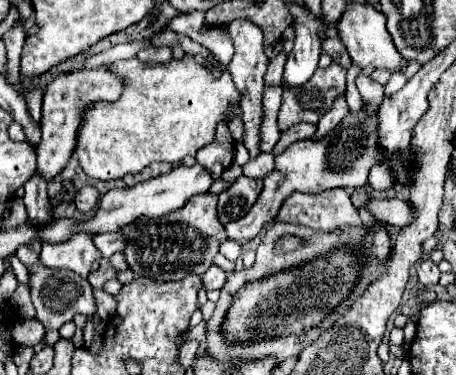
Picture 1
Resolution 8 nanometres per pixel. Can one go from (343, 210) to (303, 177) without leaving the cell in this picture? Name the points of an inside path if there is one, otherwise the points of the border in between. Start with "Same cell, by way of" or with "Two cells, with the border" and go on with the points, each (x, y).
Two cells, with the border (272, 222), (284, 200), (293, 193), (318, 193), (330, 188), (339, 187), (350, 191)

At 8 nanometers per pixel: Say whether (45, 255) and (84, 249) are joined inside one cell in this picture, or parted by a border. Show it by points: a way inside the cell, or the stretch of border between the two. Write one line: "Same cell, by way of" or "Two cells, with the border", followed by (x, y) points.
Same cell, by way of (65, 248)

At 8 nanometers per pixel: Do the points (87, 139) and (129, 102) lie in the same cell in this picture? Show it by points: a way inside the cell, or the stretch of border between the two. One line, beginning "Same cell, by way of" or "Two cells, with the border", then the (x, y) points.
Same cell, by way of (114, 125)

